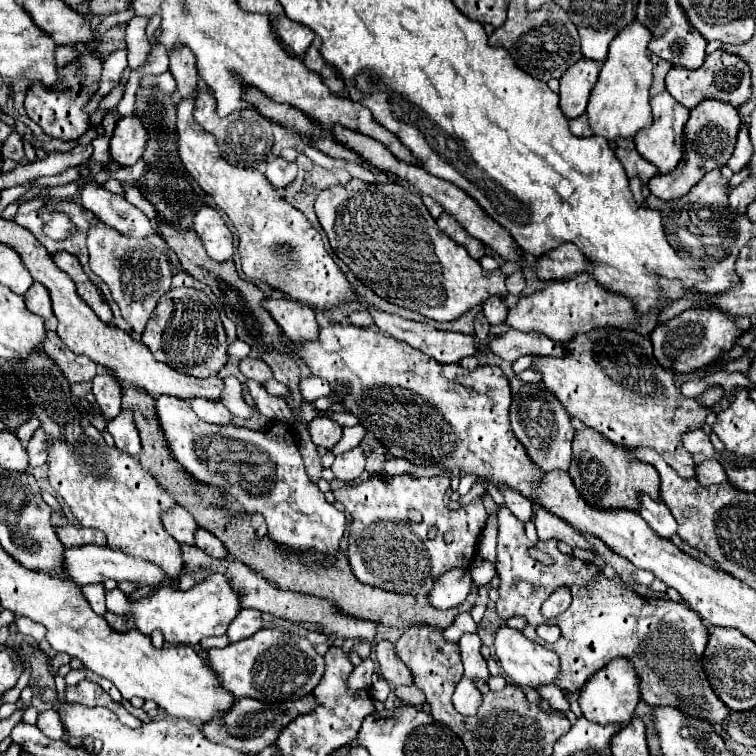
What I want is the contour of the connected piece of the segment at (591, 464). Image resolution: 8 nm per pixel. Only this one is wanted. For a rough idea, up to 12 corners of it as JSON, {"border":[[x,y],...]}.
{"border":[[592,428],[574,436],[570,478],[586,504],[638,510],[658,472]]}

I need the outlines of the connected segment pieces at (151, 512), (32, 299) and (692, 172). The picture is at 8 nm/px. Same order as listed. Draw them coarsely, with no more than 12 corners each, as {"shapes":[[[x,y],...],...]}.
{"shapes":[[[44,352],[10,364],[82,526],[170,578],[174,498],[78,414]],[[40,282],[24,294],[30,312],[54,316],[50,294]],[[704,100],[684,128],[684,162],[648,188],[676,200],[734,152],[740,110]]]}

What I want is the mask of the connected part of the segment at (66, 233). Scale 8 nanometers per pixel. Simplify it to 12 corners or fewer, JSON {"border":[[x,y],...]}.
{"border":[[52,214],[44,234],[64,240],[76,234],[66,214]]}

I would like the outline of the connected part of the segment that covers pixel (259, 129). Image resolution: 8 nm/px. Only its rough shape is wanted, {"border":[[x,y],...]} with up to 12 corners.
{"border":[[212,90],[196,96],[196,122],[226,162],[258,168],[272,154],[272,124],[256,110],[220,118]]}

